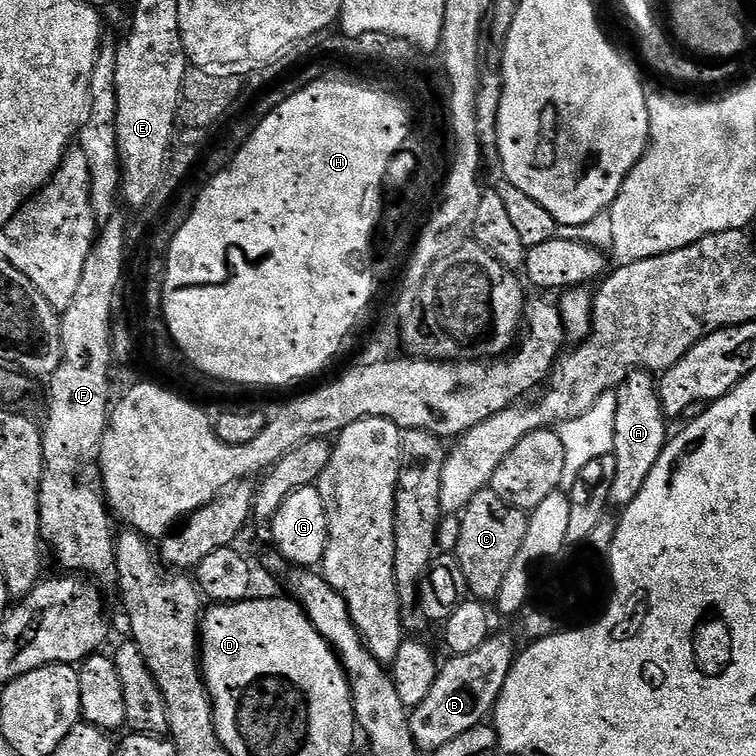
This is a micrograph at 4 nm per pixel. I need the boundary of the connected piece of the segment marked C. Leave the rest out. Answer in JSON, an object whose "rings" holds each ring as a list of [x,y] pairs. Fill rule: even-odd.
{"rings":[[[485,490],[474,494],[459,517],[460,537],[454,549],[456,561],[462,566],[462,574],[466,574],[469,593],[481,602],[495,601],[502,590],[502,582],[506,582],[506,574],[518,558],[518,550],[522,550],[528,516],[525,509],[508,504],[498,494]]]}

